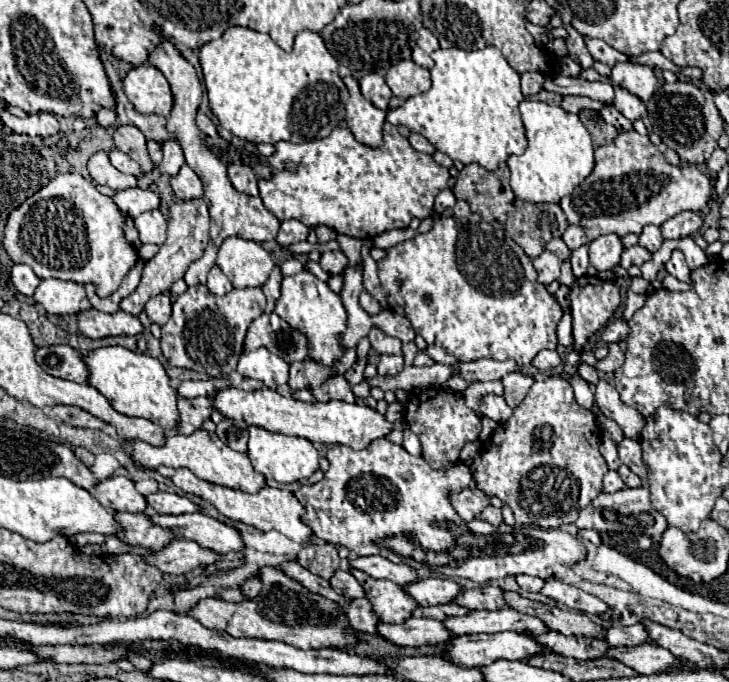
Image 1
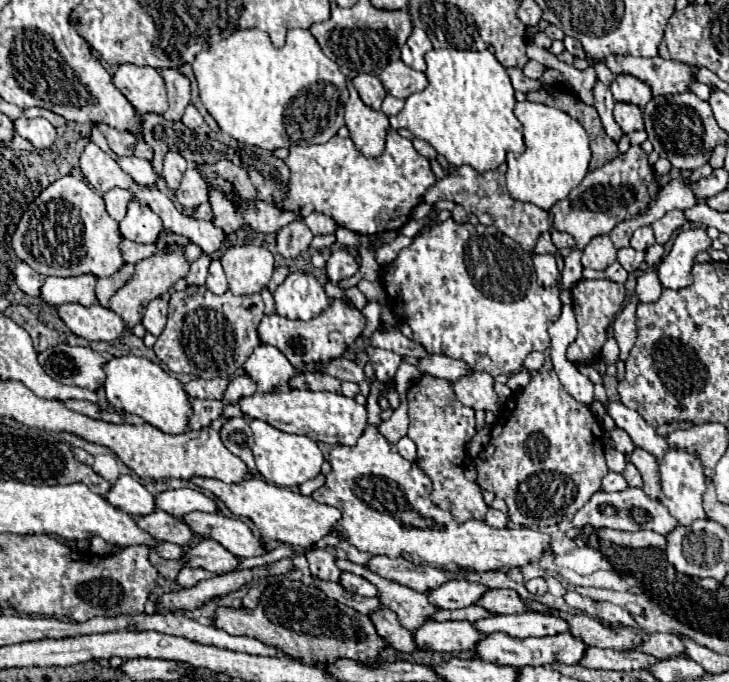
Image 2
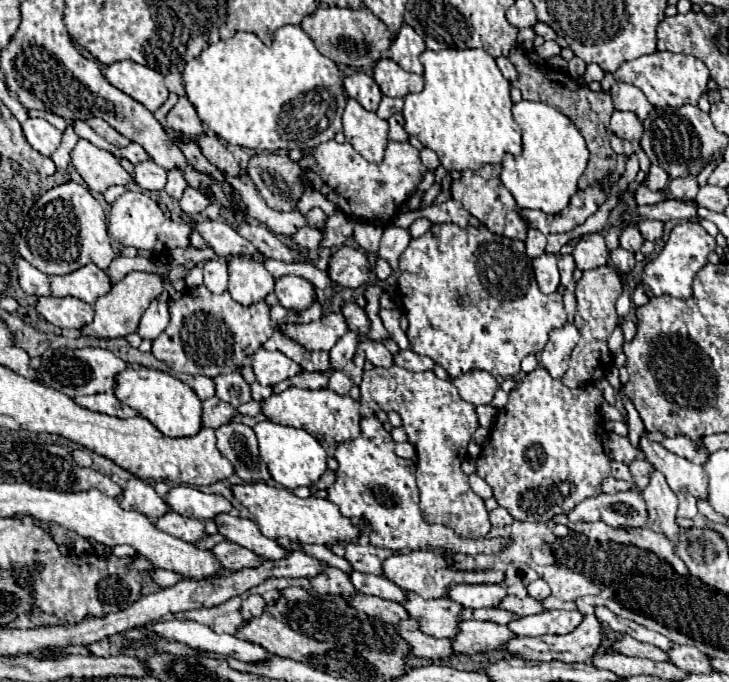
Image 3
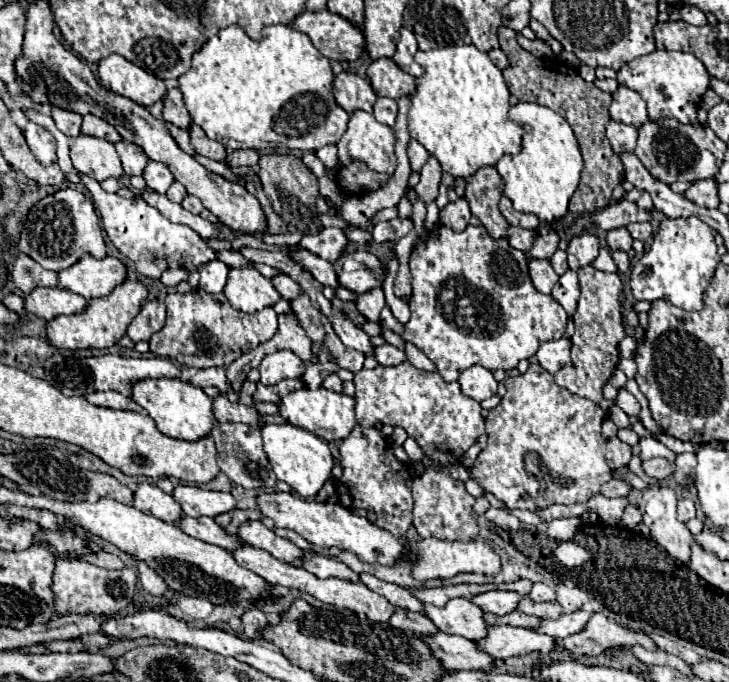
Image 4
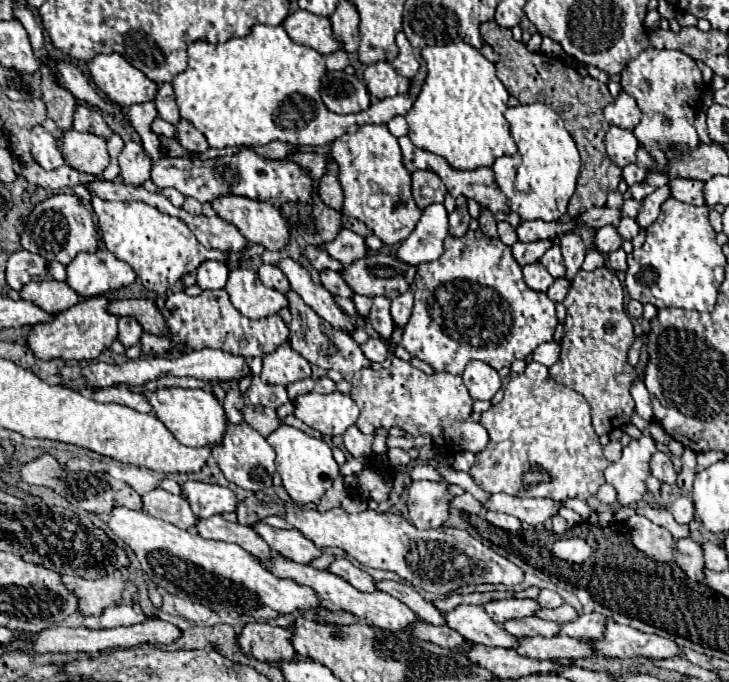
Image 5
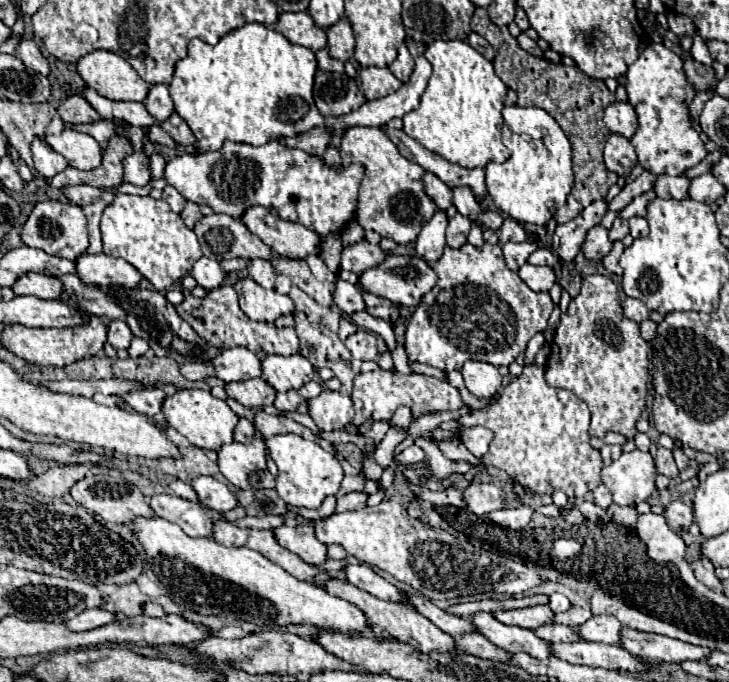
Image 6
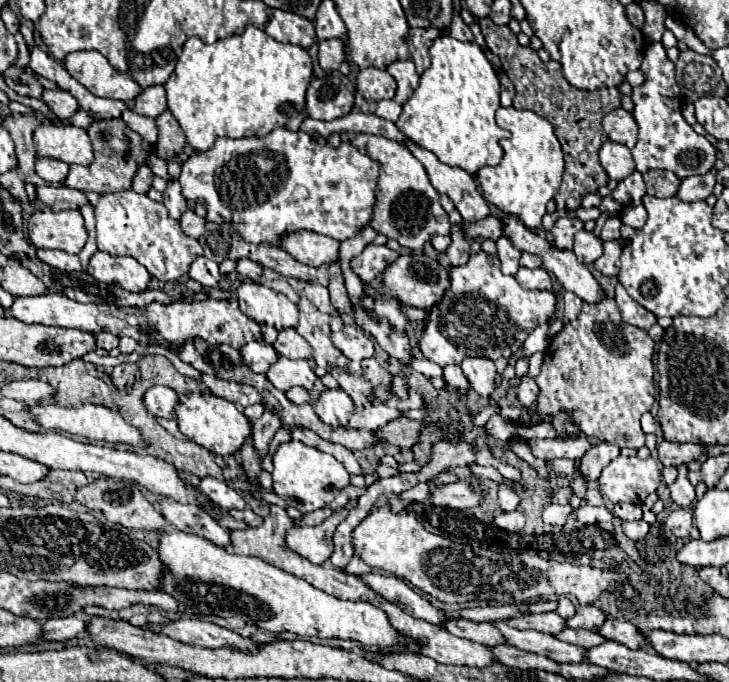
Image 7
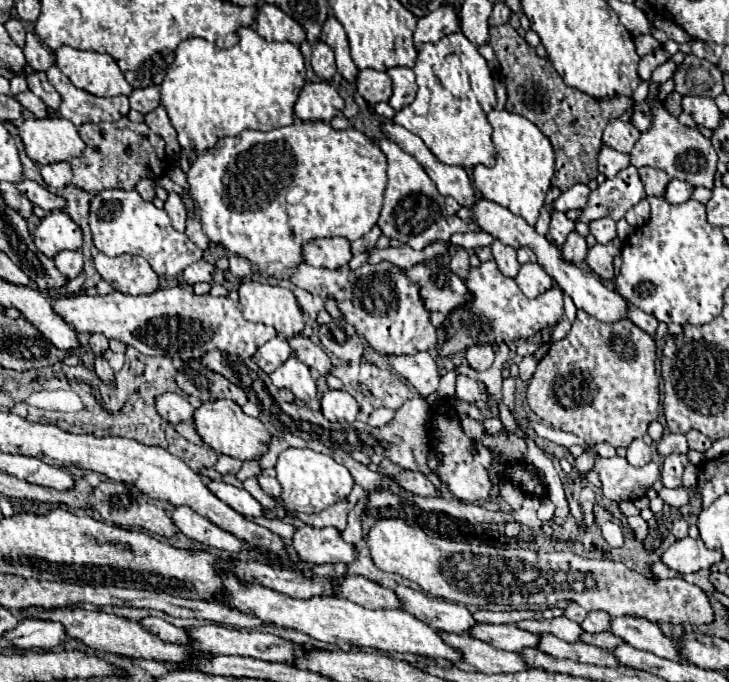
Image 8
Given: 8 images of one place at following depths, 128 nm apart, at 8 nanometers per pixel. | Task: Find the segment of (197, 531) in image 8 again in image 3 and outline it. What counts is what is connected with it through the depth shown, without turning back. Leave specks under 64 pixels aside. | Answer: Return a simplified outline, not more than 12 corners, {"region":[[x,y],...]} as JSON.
{"region":[[132,476],[118,498],[124,510],[156,520],[168,506],[154,488]]}

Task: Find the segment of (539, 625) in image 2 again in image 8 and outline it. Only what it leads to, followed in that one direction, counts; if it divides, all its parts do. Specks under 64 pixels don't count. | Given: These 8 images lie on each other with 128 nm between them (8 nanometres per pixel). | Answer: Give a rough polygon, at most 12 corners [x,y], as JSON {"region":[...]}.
{"region":[[620,616],[610,632],[660,658],[682,660],[658,624]]}

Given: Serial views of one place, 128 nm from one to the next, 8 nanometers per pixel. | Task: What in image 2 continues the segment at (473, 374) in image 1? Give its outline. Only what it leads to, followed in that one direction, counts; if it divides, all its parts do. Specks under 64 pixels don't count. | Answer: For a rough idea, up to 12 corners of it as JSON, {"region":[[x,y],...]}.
{"region":[[448,356],[422,358],[418,370],[456,382],[472,368]]}

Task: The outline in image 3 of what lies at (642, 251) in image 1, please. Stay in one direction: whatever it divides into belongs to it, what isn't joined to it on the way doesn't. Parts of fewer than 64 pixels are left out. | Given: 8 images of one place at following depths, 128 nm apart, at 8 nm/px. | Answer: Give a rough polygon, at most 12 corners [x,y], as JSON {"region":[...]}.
{"region":[[614,250],[610,260],[626,274],[636,266],[634,254]]}

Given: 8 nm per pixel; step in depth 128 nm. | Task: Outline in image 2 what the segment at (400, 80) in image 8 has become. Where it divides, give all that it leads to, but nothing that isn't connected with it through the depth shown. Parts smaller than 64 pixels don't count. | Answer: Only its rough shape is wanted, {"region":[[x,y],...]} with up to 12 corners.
{"region":[[414,28],[402,48],[402,62],[426,70],[424,54],[432,50],[424,30]]}

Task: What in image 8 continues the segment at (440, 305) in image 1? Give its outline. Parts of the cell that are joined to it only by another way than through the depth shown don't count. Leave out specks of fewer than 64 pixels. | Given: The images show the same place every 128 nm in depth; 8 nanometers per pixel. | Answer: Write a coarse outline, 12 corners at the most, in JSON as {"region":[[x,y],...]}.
{"region":[[494,260],[470,268],[470,300],[444,320],[452,358],[552,328],[560,288],[526,298]]}

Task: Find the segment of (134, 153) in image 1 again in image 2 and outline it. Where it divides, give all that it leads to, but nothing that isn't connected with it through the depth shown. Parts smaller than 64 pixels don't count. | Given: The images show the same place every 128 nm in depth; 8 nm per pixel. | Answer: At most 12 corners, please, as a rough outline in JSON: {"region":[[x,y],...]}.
{"region":[[98,124],[112,152],[132,156],[138,138],[132,132]]}

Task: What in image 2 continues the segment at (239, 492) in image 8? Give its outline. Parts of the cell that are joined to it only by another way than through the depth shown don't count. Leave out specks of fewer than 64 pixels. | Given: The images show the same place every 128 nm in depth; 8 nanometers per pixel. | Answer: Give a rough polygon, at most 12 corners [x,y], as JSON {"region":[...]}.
{"region":[[166,490],[156,508],[174,518],[216,512],[214,500],[198,490]]}

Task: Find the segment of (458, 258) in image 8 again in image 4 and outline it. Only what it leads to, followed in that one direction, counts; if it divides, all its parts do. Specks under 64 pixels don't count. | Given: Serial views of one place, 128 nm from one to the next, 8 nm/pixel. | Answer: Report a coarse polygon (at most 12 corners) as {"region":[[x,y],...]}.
{"region":[[464,198],[440,208],[440,222],[456,232],[468,226],[470,214]]}

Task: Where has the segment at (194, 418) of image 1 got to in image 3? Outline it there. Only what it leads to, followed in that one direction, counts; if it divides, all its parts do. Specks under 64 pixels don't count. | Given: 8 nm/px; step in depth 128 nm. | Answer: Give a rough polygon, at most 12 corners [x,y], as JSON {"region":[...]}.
{"region":[[220,398],[202,402],[202,426],[220,428],[236,416]]}

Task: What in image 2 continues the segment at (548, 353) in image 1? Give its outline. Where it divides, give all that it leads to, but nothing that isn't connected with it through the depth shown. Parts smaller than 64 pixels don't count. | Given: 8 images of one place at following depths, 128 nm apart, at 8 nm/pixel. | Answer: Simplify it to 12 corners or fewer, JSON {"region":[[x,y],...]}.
{"region":[[530,352],[524,360],[528,372],[538,372],[544,352]]}

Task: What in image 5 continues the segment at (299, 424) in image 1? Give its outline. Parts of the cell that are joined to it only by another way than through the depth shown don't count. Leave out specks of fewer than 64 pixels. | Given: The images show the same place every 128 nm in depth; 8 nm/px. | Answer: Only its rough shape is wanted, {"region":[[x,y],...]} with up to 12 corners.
{"region":[[306,392],[294,416],[322,436],[342,436],[358,420],[342,392]]}

